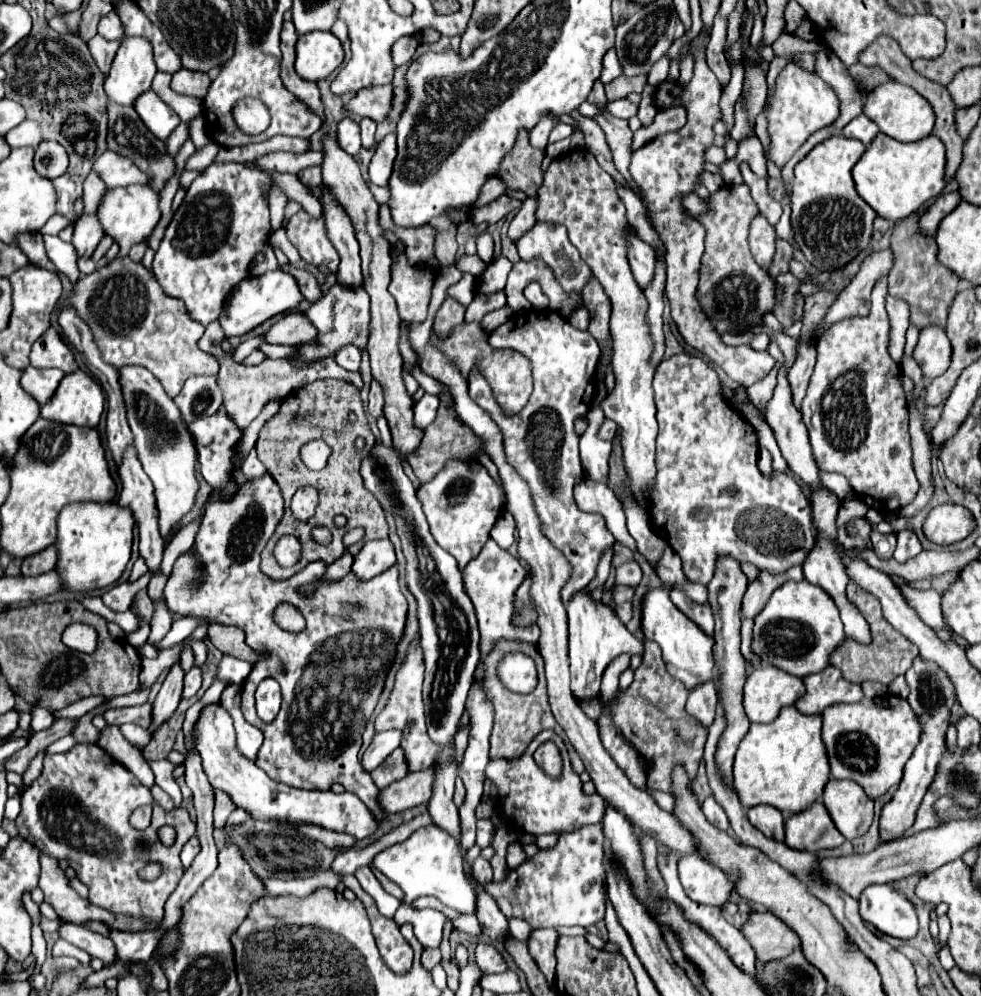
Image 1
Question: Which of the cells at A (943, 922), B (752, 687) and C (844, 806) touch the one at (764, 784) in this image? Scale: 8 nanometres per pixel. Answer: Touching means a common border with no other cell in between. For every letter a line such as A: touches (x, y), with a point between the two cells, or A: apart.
A: apart
B: touches (775, 718)
C: touches (823, 788)

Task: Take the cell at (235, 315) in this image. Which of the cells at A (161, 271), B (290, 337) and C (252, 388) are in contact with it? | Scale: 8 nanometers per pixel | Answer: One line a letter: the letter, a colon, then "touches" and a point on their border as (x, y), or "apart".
A: touches (228, 297)
B: touches (289, 310)
C: touches (221, 329)

